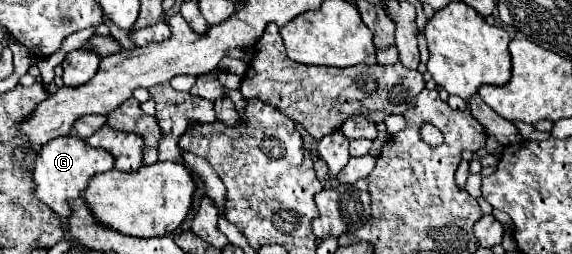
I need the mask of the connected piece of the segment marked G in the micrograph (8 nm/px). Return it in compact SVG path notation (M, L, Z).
M59 136L51 142L47 142L35 160L35 170L33 170L33 180L37 184L35 196L43 200L55 214L61 218L67 218L71 214L69 200L75 200L79 194L85 192L87 182L91 176L107 172L113 168L113 156L101 148L91 148L83 138L79 136Z

